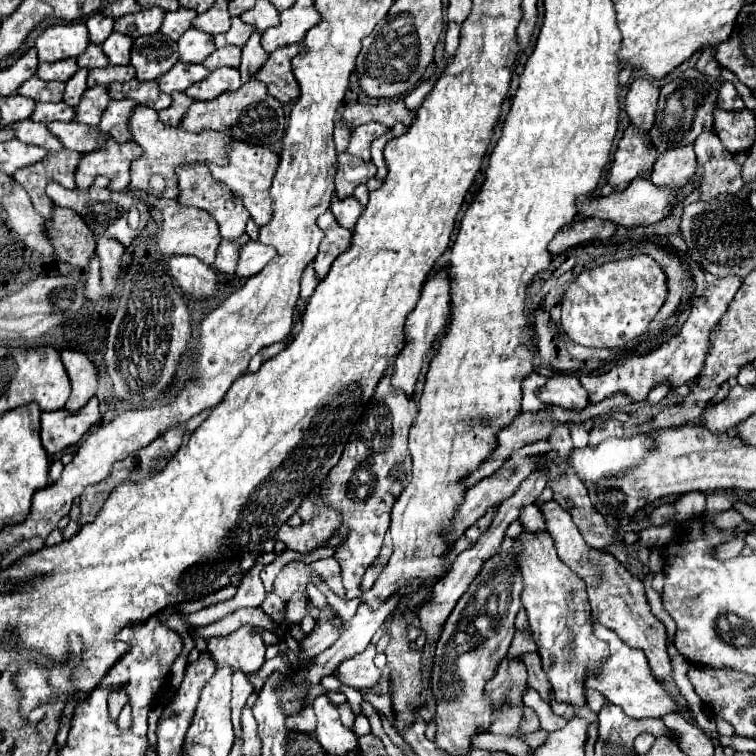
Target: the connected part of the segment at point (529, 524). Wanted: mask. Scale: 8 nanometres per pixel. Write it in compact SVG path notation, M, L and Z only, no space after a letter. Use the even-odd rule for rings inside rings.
M535 504L523 508L523 514L519 514L519 522L527 530L545 530L545 518L543 518L539 506L535 506Z

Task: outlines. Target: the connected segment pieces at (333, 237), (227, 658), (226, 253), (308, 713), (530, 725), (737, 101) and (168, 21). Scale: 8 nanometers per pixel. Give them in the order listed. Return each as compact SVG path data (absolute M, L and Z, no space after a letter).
M329 210L317 222L319 222L319 228L325 232L325 238L315 258L315 272L319 274L319 278L325 278L333 260L351 246L351 230L339 226L335 216Z
M243 626L229 636L211 638L207 650L215 658L217 668L231 666L233 672L249 674L265 664L265 644L261 636L253 634L251 626Z
M241 236L241 238L233 240L233 242L223 240L223 242L219 244L217 258L215 258L213 266L215 266L219 272L223 272L223 274L233 274L233 272L235 272L235 266L237 266L237 260L239 260L239 248L241 248L243 244L247 244L247 242L249 242L249 236Z
M308 704L303 712L287 718L288 731L313 732L316 729L317 718L313 704Z
M526 706L523 708L523 722L521 722L521 730L523 730L523 734L529 734L529 732L539 730L539 718L537 718L537 714L535 714L533 709Z
M723 84L721 92L719 92L719 102L717 102L719 110L741 110L745 108L741 96L737 94L733 84Z
M183 6L175 12L167 12L165 20L163 20L163 26L161 26L161 32L167 34L171 40L179 40L181 34L191 28L191 22L193 22L195 16L197 16L195 10L183 8Z

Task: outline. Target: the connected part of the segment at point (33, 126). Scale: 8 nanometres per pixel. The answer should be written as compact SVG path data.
M23 120L23 122L15 122L11 128L15 130L17 140L21 140L23 144L35 144L49 152L63 148L63 144L57 142L57 138L53 138L51 132L47 132L45 124L37 124L33 120Z

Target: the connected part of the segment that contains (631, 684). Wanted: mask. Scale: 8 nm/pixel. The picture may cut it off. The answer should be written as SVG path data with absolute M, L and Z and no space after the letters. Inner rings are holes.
M595 622L593 626L595 626L595 636L609 644L611 656L599 670L599 676L589 674L589 678L585 682L587 688L599 690L611 704L621 706L623 712L631 718L663 718L665 714L679 714L683 710L677 704L677 700L663 688L663 684L657 682L657 678L653 676L653 672L647 664L643 650L629 648L613 630L603 628L599 622Z

